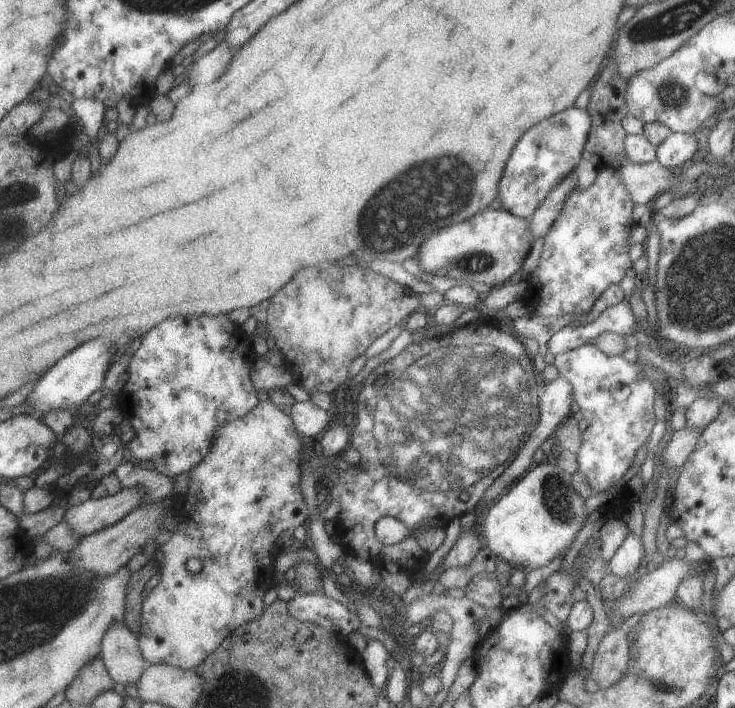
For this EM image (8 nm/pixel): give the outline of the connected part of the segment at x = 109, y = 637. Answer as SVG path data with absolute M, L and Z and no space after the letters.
M114 622L102 634L100 642L100 656L111 680L114 683L136 684L142 672L148 667L148 662L141 656L136 636L128 629L127 623Z

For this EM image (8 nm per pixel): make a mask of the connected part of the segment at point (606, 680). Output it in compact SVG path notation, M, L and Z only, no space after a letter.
M630 614L619 628L607 631L597 645L589 676L599 689L609 688L626 672L629 655L629 642L626 632L639 624L641 614Z

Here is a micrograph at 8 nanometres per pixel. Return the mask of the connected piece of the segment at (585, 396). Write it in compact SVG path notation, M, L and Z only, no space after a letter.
M593 341L557 353L553 364L559 376L572 386L573 400L578 404L582 418L587 423L587 427L582 431L582 443L575 455L578 462L577 470L587 479L593 496L617 484L629 466L632 466L633 455L637 449L647 442L651 428L656 422L653 415L654 384L649 382L638 362L626 361L621 355L607 356L597 348Z

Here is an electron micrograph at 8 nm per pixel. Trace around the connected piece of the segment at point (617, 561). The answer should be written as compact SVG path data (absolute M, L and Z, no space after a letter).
M627 533L610 558L608 563L610 574L617 576L617 578L627 578L627 576L633 578L635 570L639 568L643 557L644 552L641 547L641 539Z

